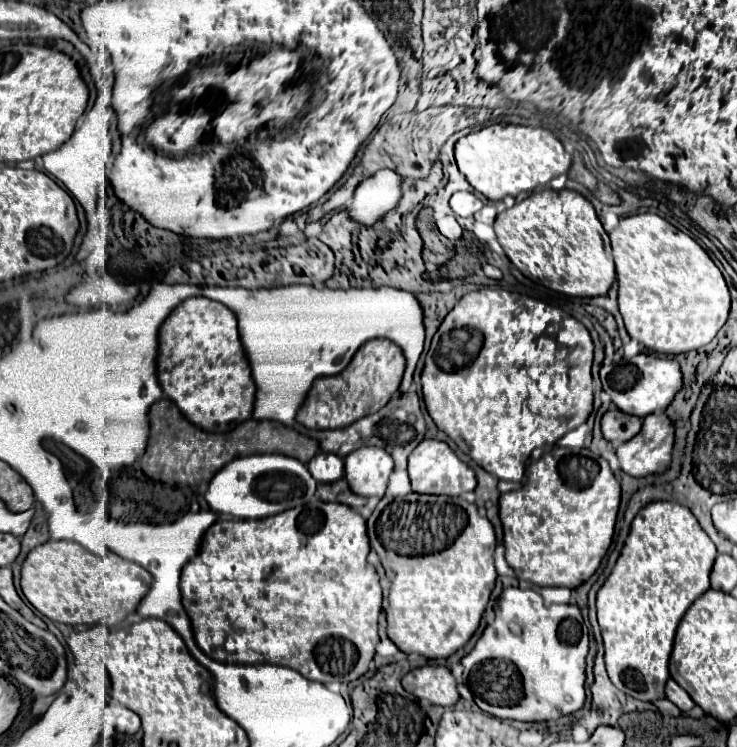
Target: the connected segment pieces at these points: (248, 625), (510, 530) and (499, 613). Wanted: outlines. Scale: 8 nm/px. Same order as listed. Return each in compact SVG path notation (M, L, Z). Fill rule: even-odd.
M312 498L312 502L308 502L306 506L298 506L262 520L218 520L214 526L208 528L202 540L200 554L184 566L180 580L182 604L188 610L196 644L212 660L224 664L278 664L278 666L288 666L300 672L304 678L320 684L354 682L356 678L366 674L368 664L374 658L376 646L380 642L378 616L382 610L382 586L376 568L368 562L368 552L370 552L370 540L366 534L364 518L350 506L336 502L322 502L318 498Z
M556 446L548 452L544 452L538 460L532 460L528 464L530 468L526 468L528 474L528 484L520 490L512 490L500 496L500 520L504 526L504 546L506 546L506 562L514 568L518 580L530 580L538 586L566 586L566 588L576 588L580 584L584 584L600 566L602 558L608 554L608 548L612 544L612 536L614 536L614 528L616 528L616 516L618 516L618 508L620 508L620 482L616 480L614 472L608 466L608 460L604 460L600 454L592 452L590 448L562 448Z
M506 588L496 602L496 618L486 626L484 634L472 648L468 656L462 658L464 684L474 694L474 702L480 710L508 720L544 722L558 720L560 716L572 714L584 706L586 690L586 654L588 654L588 630L584 628L584 618L574 604L546 604L536 590ZM510 624L518 624L520 632L514 632Z

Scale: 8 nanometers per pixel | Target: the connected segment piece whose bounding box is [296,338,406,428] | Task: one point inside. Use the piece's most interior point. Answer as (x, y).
(375, 373)

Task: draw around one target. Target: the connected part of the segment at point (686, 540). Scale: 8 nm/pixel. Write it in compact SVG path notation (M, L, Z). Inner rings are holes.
M652 502L632 522L630 536L622 548L622 554L606 578L604 586L598 590L596 608L598 608L598 624L604 638L606 648L606 670L612 680L624 694L642 700L654 702L666 698L664 686L670 678L668 660L674 646L676 628L692 606L692 602L710 588L710 570L714 566L716 546L708 538L708 534L700 528L694 514L674 502Z

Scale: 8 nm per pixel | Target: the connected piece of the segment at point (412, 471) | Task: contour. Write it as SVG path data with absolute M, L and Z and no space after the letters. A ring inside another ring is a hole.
M422 440L408 458L408 474L412 480L412 490L422 494L446 494L446 496L460 496L464 492L472 492L476 488L476 474L474 470L464 464L454 450L440 440Z

